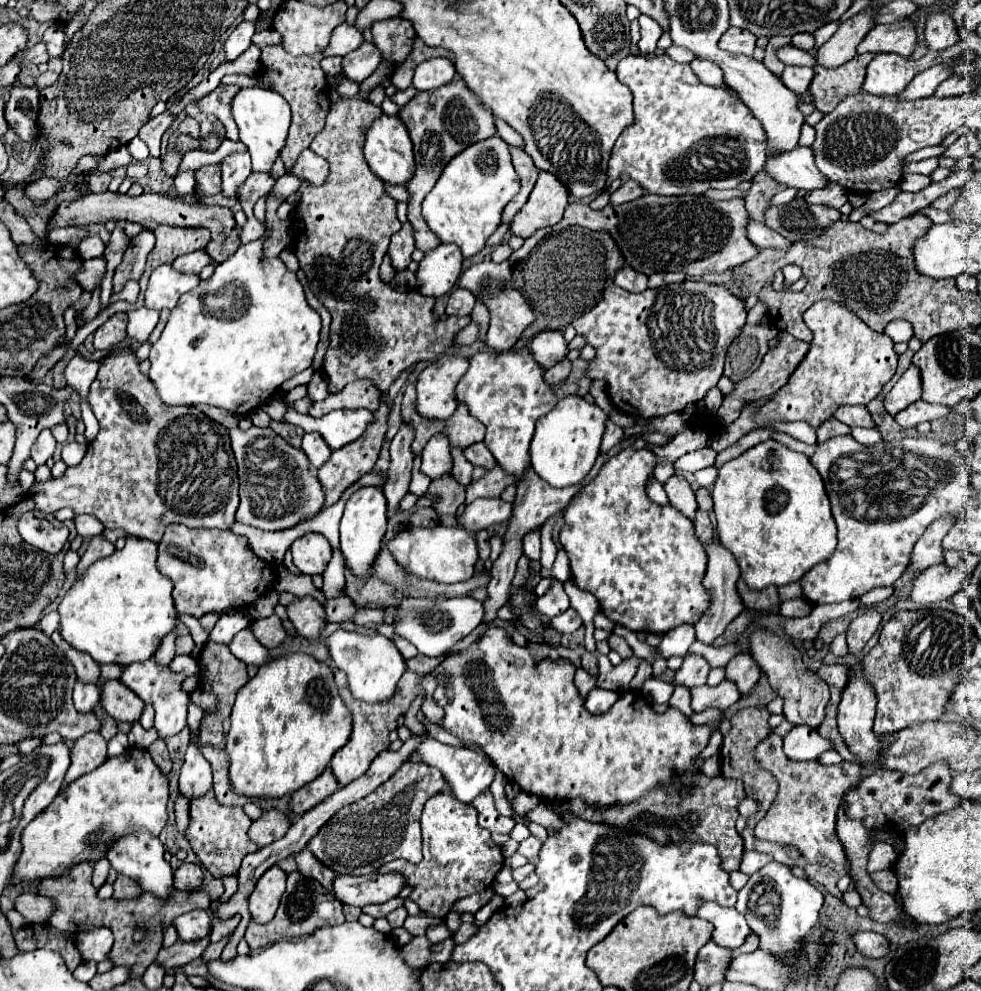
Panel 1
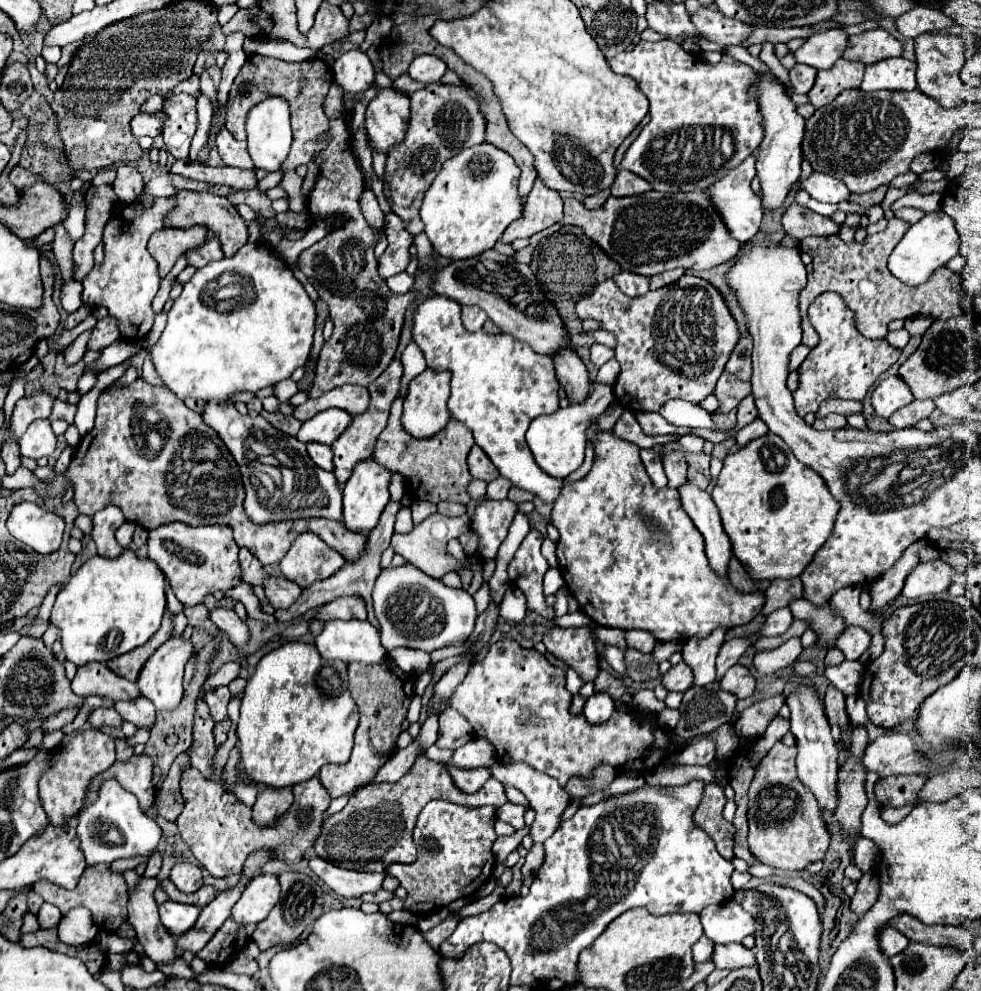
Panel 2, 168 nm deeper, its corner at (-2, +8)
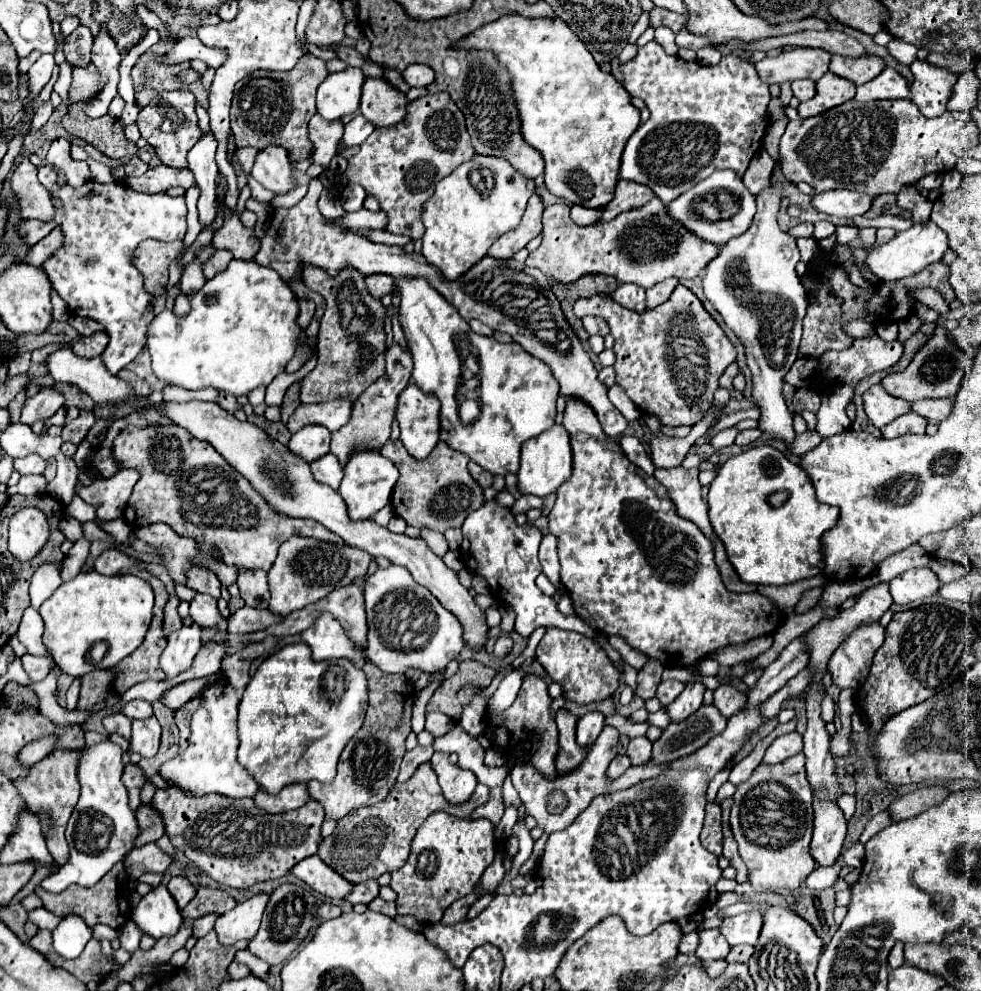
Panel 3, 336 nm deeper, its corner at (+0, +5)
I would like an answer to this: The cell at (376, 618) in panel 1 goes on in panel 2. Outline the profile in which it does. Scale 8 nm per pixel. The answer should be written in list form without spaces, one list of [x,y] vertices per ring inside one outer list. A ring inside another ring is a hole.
[[[342,596],[342,598],[334,598],[332,602],[320,606],[314,612],[314,618],[320,622],[332,620],[332,618],[340,618],[340,620],[366,620],[366,604],[362,598],[350,598],[350,596]]]

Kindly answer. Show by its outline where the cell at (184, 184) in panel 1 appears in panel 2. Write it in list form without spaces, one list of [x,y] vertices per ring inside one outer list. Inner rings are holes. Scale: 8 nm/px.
[[[202,94],[198,98],[198,132],[196,132],[196,138],[192,140],[190,160],[196,160],[196,150],[204,144],[204,138],[208,134],[208,122],[210,120],[212,120],[212,100]]]

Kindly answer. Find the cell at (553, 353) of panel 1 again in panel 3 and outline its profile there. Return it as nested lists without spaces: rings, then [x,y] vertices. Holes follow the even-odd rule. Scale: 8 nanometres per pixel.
[[[566,397],[566,409],[564,409],[564,427],[570,429],[570,443],[574,451],[574,471],[570,481],[562,485],[556,493],[556,503],[548,515],[550,519],[550,533],[558,539],[558,557],[560,557],[560,577],[562,585],[570,593],[570,599],[574,603],[574,611],[578,617],[582,617],[592,629],[596,629],[602,635],[622,635],[634,649],[646,653],[652,659],[662,661],[664,667],[688,667],[696,661],[700,661],[704,655],[712,653],[714,649],[720,649],[728,643],[746,643],[752,637],[774,633],[784,619],[784,613],[778,611],[770,599],[766,599],[760,593],[730,593],[718,573],[718,567],[714,565],[714,547],[712,543],[700,533],[700,529],[688,521],[678,517],[674,503],[670,501],[666,489],[654,481],[654,477],[648,477],[638,469],[638,465],[632,465],[632,461],[622,453],[622,447],[618,445],[618,439],[606,437],[602,427],[598,425],[598,419],[594,417],[592,409],[584,401],[574,401],[574,397]]]

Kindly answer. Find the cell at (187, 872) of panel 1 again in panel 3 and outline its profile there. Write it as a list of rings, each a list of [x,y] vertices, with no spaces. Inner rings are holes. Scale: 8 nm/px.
[[[172,877],[168,883],[168,891],[172,893],[172,897],[176,899],[178,907],[184,909],[184,905],[194,897],[196,887],[186,879],[186,877]]]

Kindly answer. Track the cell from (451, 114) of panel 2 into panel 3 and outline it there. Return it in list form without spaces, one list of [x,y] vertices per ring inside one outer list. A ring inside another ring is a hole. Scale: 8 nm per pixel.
[[[428,93],[408,103],[408,113],[400,125],[388,127],[382,133],[374,131],[360,147],[360,151],[348,161],[346,177],[350,183],[360,183],[370,195],[380,201],[382,211],[388,215],[386,231],[394,235],[408,235],[412,239],[420,239],[424,235],[424,225],[420,221],[420,211],[424,201],[434,193],[434,185],[450,175],[458,165],[474,157],[474,147],[466,129],[466,119],[460,113],[458,105],[452,101],[448,93]]]

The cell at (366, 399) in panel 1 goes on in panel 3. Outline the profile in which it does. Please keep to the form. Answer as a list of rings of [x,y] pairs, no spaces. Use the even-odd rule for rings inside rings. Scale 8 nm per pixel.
[[[346,399],[300,405],[288,419],[288,429],[296,433],[308,423],[318,423],[318,425],[328,427],[330,431],[338,431],[342,425],[350,421],[350,413],[352,413],[352,401],[346,401]]]

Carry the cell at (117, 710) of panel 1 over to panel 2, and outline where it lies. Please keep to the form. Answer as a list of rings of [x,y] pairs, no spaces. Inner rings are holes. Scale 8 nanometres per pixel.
[[[144,696],[136,702],[116,702],[116,710],[126,722],[132,722],[136,728],[152,728],[156,720],[156,708]]]

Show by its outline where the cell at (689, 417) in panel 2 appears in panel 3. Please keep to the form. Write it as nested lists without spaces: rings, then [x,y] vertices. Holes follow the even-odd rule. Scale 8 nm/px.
[[[744,429],[744,431],[738,431],[734,443],[739,446],[750,445],[754,443],[762,433],[758,429]]]

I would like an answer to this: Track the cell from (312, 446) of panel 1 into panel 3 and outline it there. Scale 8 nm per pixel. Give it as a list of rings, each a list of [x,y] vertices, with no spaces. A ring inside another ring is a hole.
[[[326,453],[318,461],[312,461],[310,469],[312,469],[312,475],[316,481],[326,483],[332,489],[338,489],[338,485],[342,481],[342,467],[332,453]]]

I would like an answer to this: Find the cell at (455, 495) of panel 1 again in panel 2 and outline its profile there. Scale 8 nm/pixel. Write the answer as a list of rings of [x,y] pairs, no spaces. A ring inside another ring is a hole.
[[[402,398],[394,400],[390,418],[388,418],[388,426],[384,428],[384,432],[378,438],[378,444],[374,450],[376,462],[402,474],[408,492],[416,500],[428,500],[432,504],[438,504],[442,500],[468,504],[470,502],[468,484],[472,482],[472,476],[468,472],[466,458],[468,458],[470,448],[474,446],[472,432],[462,422],[450,420],[446,424],[446,428],[440,434],[436,434],[434,438],[412,440],[412,436],[406,434],[402,422],[400,422],[400,416],[402,416]]]

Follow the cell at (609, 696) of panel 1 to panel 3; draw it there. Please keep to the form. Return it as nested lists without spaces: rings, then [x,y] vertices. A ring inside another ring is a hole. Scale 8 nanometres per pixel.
[[[590,711],[584,717],[580,717],[578,719],[578,729],[576,729],[578,745],[590,747],[598,739],[602,727],[604,727],[604,715],[600,711]]]

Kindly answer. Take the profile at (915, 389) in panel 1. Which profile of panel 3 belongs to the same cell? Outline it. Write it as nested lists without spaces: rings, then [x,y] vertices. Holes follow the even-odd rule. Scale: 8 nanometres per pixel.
[[[878,383],[864,393],[864,411],[876,427],[884,427],[886,423],[910,411],[910,403],[898,397],[890,397],[890,393],[886,393],[886,389],[882,389]]]

